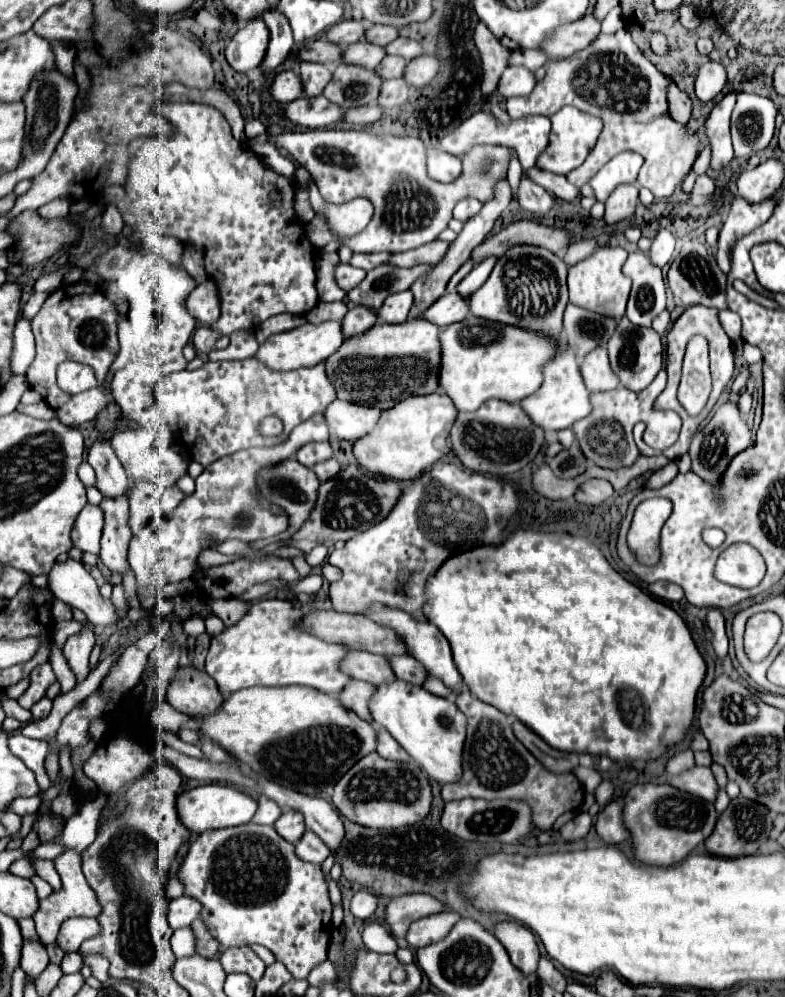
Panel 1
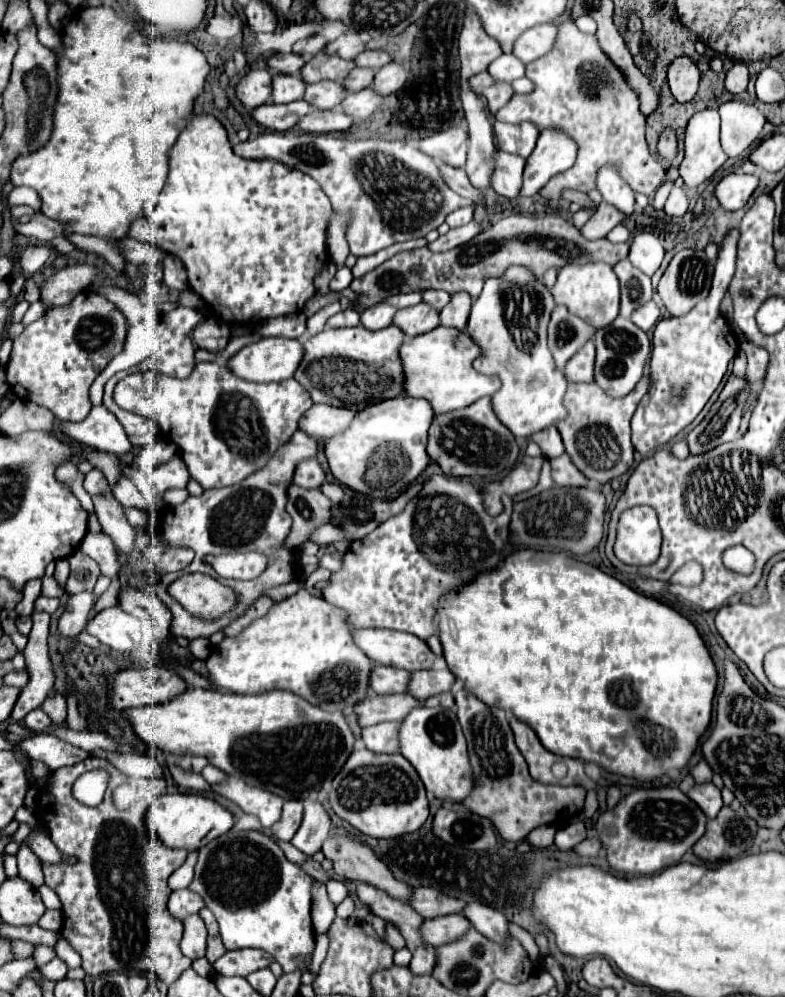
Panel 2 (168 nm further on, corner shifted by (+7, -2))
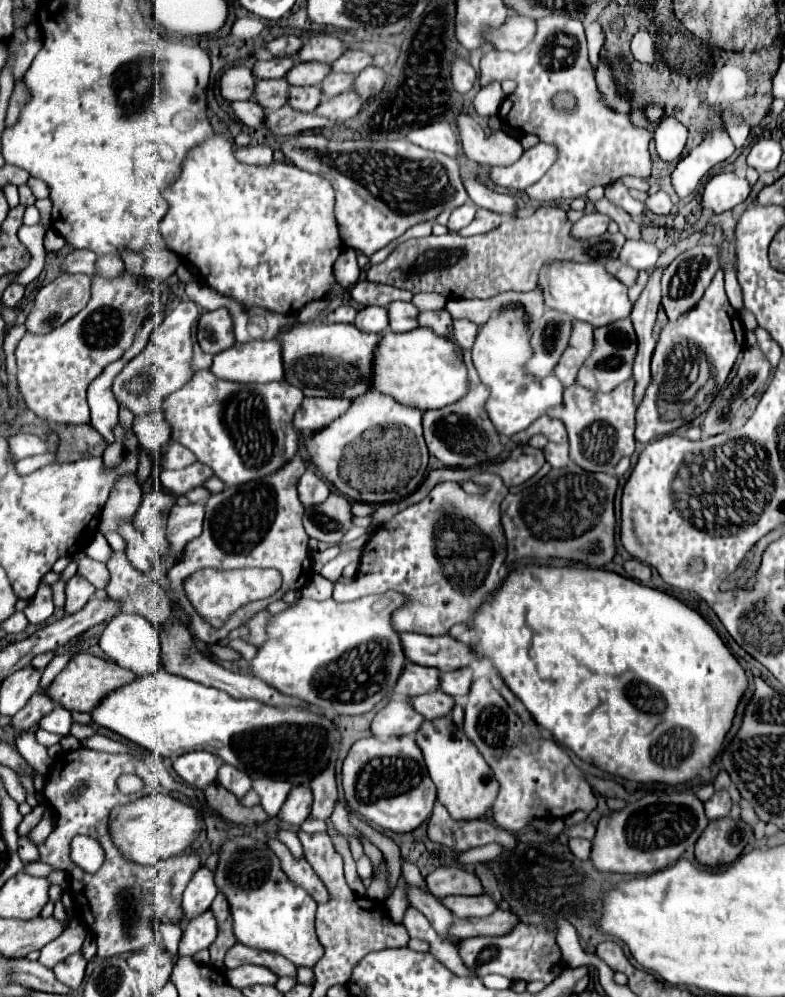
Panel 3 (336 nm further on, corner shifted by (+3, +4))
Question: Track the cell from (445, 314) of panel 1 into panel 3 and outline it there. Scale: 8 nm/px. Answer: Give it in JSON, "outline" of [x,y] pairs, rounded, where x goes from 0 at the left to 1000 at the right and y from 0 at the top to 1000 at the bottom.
{"outline":[[[501,303],[493,307],[496,313],[496,329],[501,333],[521,333],[531,329],[531,309],[524,303]]]}

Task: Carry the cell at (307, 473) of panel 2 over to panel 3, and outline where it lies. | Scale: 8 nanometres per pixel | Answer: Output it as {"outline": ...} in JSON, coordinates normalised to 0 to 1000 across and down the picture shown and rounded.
{"outline":[[[394,469],[383,481],[381,481],[381,502],[389,510],[394,508],[404,508],[409,504],[414,504],[422,495],[422,489],[417,487],[414,481],[409,481],[399,469]]]}

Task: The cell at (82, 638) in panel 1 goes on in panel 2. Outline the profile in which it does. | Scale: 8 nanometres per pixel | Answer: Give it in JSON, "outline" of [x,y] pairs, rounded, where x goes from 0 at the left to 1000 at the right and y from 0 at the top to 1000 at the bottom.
{"outline":[[[103,594],[88,600],[85,612],[75,620],[75,636],[80,640],[96,640],[108,632],[118,604],[121,600],[116,594]]]}

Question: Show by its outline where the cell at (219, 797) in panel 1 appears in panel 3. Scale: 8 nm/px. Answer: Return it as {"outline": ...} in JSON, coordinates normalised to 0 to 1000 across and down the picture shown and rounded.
{"outline":[[[195,794],[141,814],[141,841],[149,847],[149,853],[157,855],[157,863],[182,869],[195,869],[208,861],[236,855],[251,841],[254,830],[256,822],[246,808],[205,794]]]}

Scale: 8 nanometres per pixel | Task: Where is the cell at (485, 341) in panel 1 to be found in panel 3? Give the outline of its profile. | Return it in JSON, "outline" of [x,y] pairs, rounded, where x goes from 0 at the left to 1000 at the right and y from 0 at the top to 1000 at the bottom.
{"outline":[[[529,329],[513,335],[485,335],[485,345],[480,345],[480,353],[475,355],[473,391],[485,391],[516,407],[552,411],[582,403],[595,389],[595,369],[587,353],[569,339],[552,335],[546,329]]]}

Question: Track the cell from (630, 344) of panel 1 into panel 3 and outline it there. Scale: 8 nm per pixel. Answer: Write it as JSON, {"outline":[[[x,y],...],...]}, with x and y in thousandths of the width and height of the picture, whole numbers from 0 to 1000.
{"outline":[[[794,319],[794,321],[786,321],[781,325],[758,329],[758,333],[755,333],[755,353],[750,355],[750,361],[735,373],[732,383],[740,385],[743,389],[750,389],[750,391],[778,393],[791,383],[804,379],[804,367],[806,367],[809,353],[811,353],[811,337],[809,337],[809,331],[806,331],[806,325],[804,325],[801,319]]]}

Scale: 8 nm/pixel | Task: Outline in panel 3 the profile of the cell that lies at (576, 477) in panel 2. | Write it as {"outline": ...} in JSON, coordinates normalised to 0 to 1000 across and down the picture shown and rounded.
{"outline":[[[699,443],[694,449],[694,461],[699,461],[699,465],[704,469],[717,469],[722,467],[725,463],[725,445],[707,445],[707,443]]]}

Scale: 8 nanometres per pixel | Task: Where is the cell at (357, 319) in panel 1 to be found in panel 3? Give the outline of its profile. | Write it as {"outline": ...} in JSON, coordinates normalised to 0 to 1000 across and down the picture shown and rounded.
{"outline":[[[437,305],[427,313],[417,315],[417,323],[439,323],[439,325],[445,325],[445,323],[452,321],[452,315],[455,315],[455,311],[450,307]]]}

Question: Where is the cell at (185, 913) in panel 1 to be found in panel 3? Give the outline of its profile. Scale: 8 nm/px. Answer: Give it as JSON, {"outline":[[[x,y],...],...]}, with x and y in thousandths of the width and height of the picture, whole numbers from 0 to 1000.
{"outline":[[[256,869],[233,895],[231,911],[236,915],[236,925],[248,923],[261,913],[266,913],[274,899],[276,899],[276,889],[271,883],[271,875],[266,875],[261,869]]]}

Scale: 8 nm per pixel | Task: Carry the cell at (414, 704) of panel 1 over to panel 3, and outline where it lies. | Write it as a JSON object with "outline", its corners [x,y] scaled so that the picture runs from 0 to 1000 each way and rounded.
{"outline":[[[564,718],[557,722],[541,722],[539,728],[529,734],[529,742],[541,758],[546,776],[557,788],[557,802],[569,810],[569,814],[582,822],[610,822],[620,816],[633,800],[633,782],[623,766],[608,750],[592,742],[595,738],[585,728],[577,726],[575,718]]]}

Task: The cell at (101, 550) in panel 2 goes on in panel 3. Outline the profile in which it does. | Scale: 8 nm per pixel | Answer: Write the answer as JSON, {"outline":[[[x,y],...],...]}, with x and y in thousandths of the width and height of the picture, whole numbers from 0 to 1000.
{"outline":[[[144,556],[144,560],[139,562],[136,566],[139,574],[141,574],[141,584],[136,588],[136,596],[139,600],[149,602],[154,606],[154,614],[164,614],[164,616],[175,616],[175,618],[182,618],[187,620],[197,630],[208,630],[210,626],[218,624],[218,618],[220,618],[220,610],[218,610],[218,602],[213,598],[213,594],[197,584],[197,582],[190,582],[187,576],[180,576],[175,574],[159,556]]]}

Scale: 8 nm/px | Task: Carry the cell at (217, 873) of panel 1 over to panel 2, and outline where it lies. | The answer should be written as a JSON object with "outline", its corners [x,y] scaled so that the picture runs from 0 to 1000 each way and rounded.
{"outline":[[[292,832],[289,837],[256,849],[254,863],[248,867],[248,881],[241,889],[241,893],[251,895],[261,909],[271,915],[289,953],[332,951],[348,957],[348,961],[361,969],[361,975],[376,975],[383,969],[378,959],[389,963],[399,959],[401,937],[396,927],[396,891],[399,881],[368,865],[355,847],[330,832]]]}

